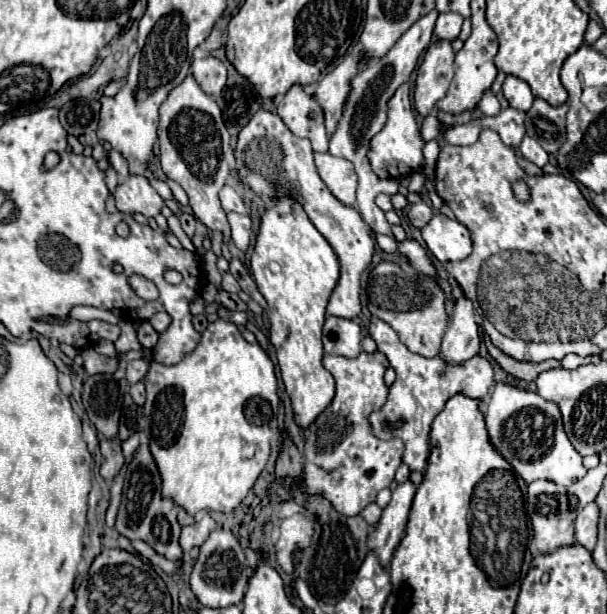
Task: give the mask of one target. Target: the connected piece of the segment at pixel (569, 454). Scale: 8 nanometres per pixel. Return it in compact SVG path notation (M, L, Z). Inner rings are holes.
M498 381L484 419L492 445L496 447L496 451L500 451L500 455L504 455L504 459L508 459L508 463L526 483L548 479L556 485L570 485L586 475L580 453L572 447L570 439L564 433L560 407L556 407L556 403L540 399L540 395L536 395L534 391Z

